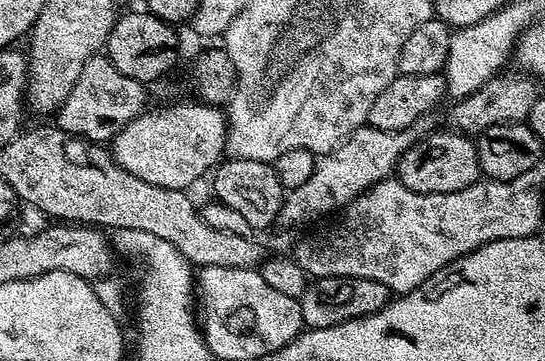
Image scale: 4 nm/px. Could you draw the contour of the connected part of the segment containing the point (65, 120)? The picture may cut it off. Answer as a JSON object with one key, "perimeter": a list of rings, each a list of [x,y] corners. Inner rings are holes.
{"perimeter":[[[105,54],[93,55],[84,69],[80,69],[80,77],[72,85],[72,93],[68,93],[66,104],[56,112],[56,125],[61,131],[88,139],[91,143],[109,144],[128,121],[147,110],[146,91],[147,88],[140,81],[124,77],[124,73],[120,73],[120,69],[116,69]]]}

